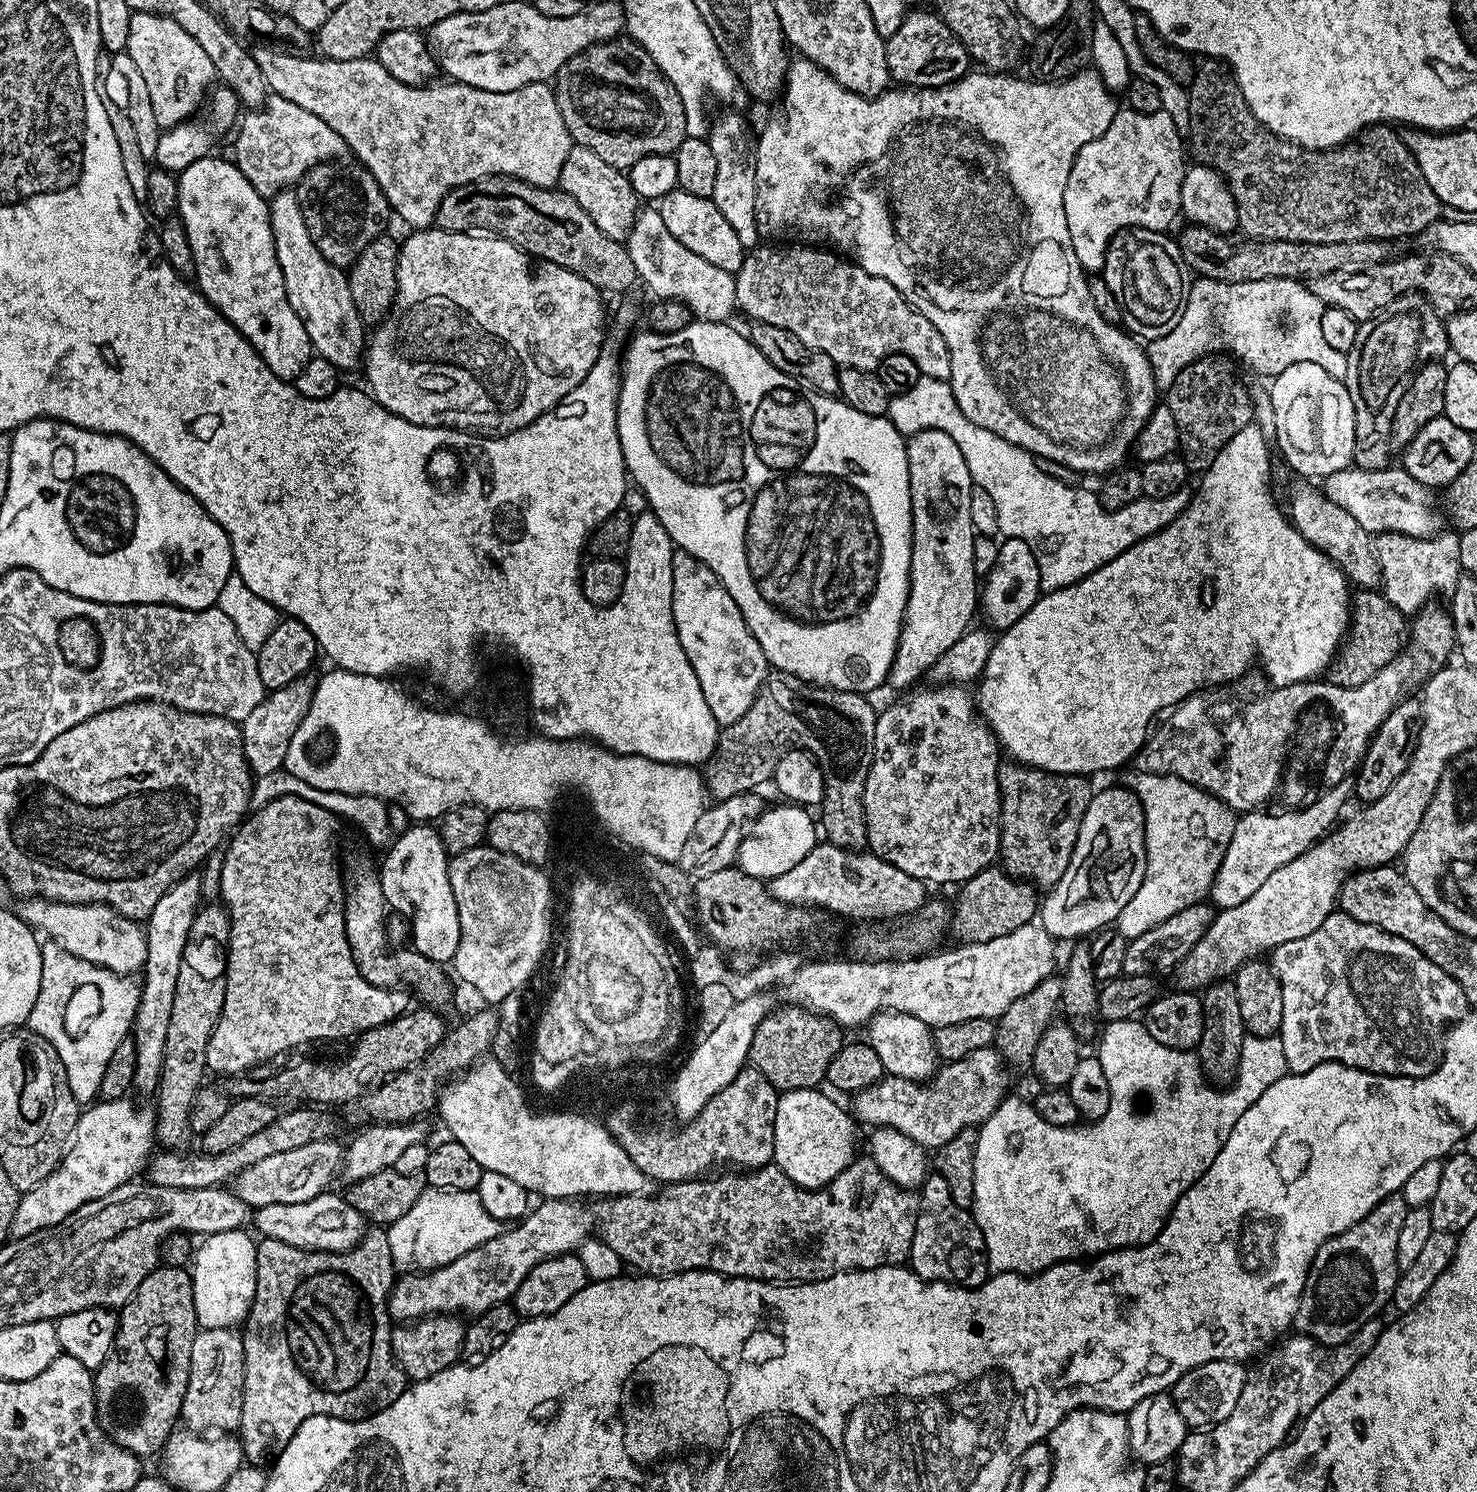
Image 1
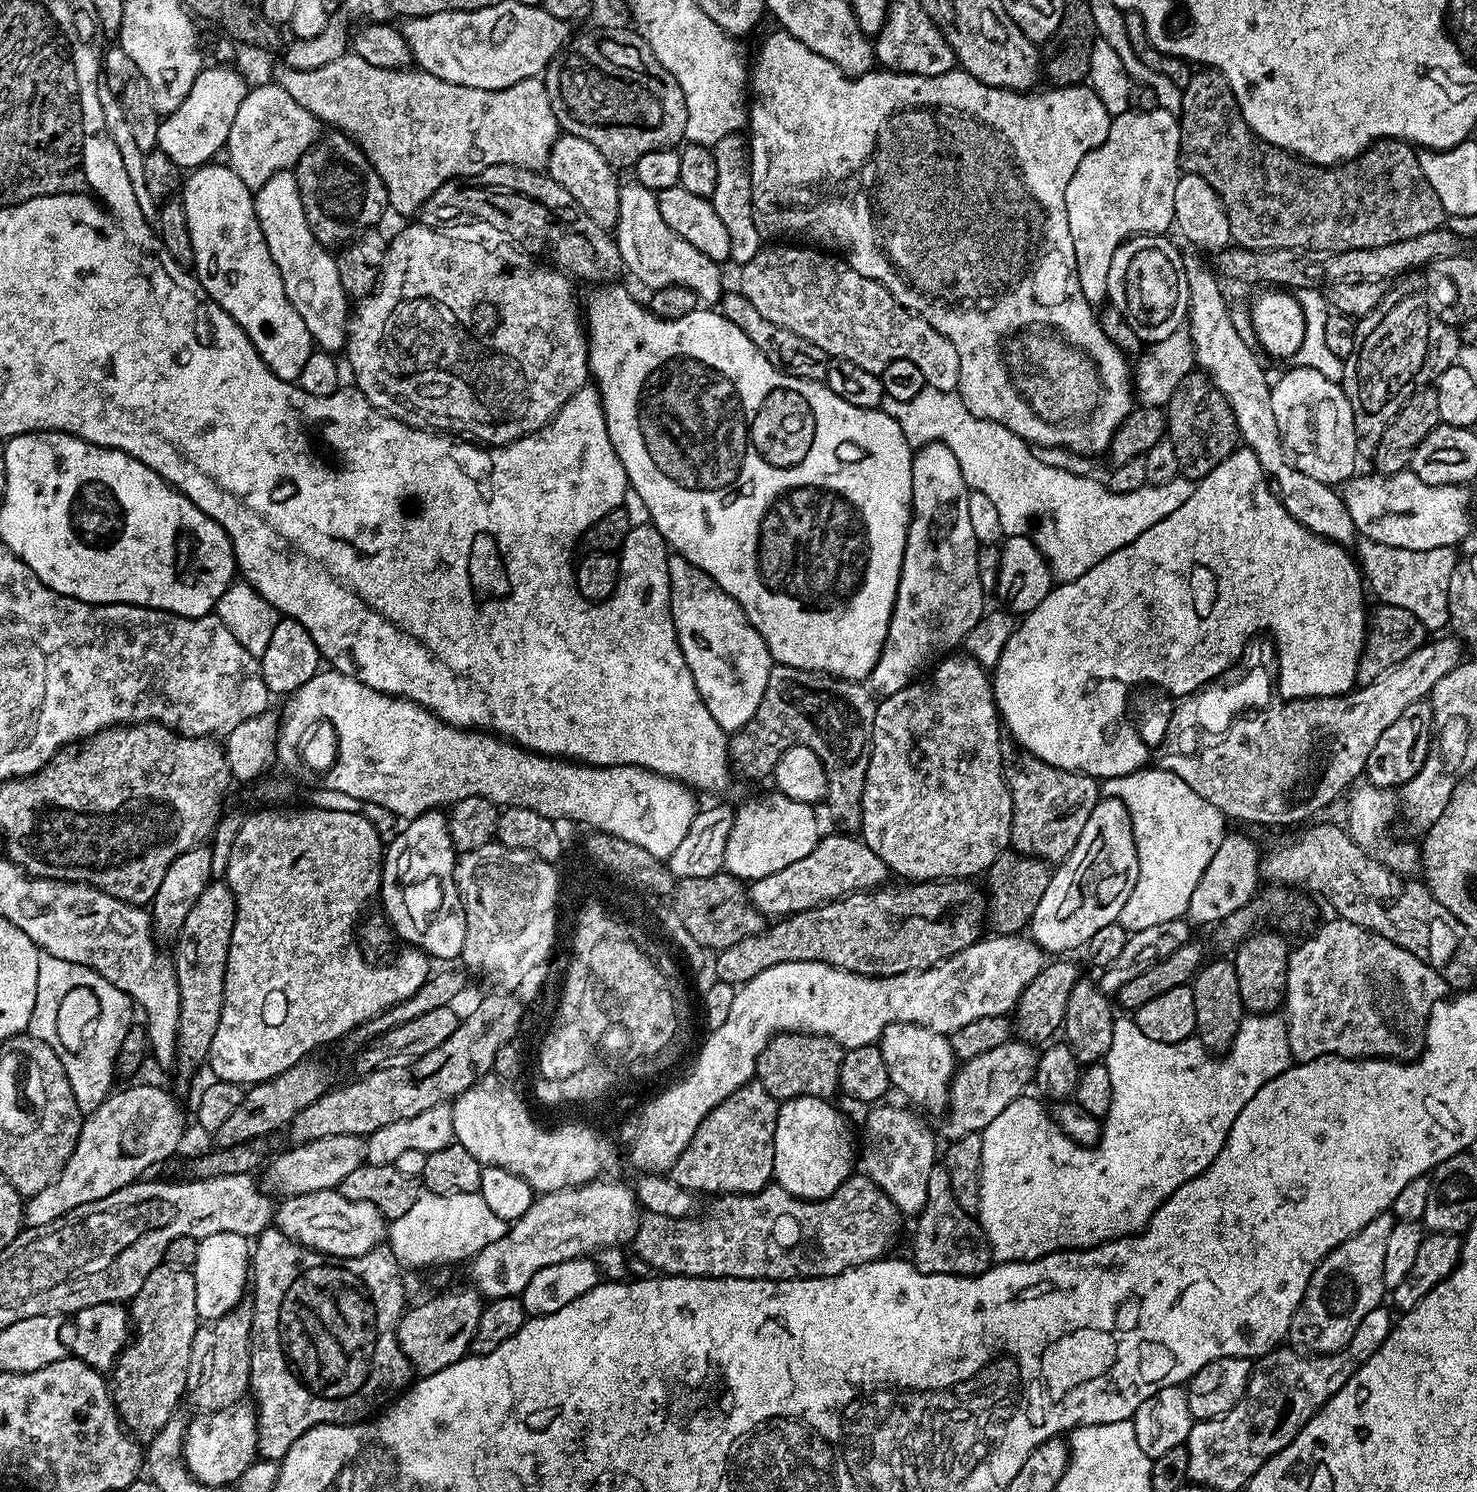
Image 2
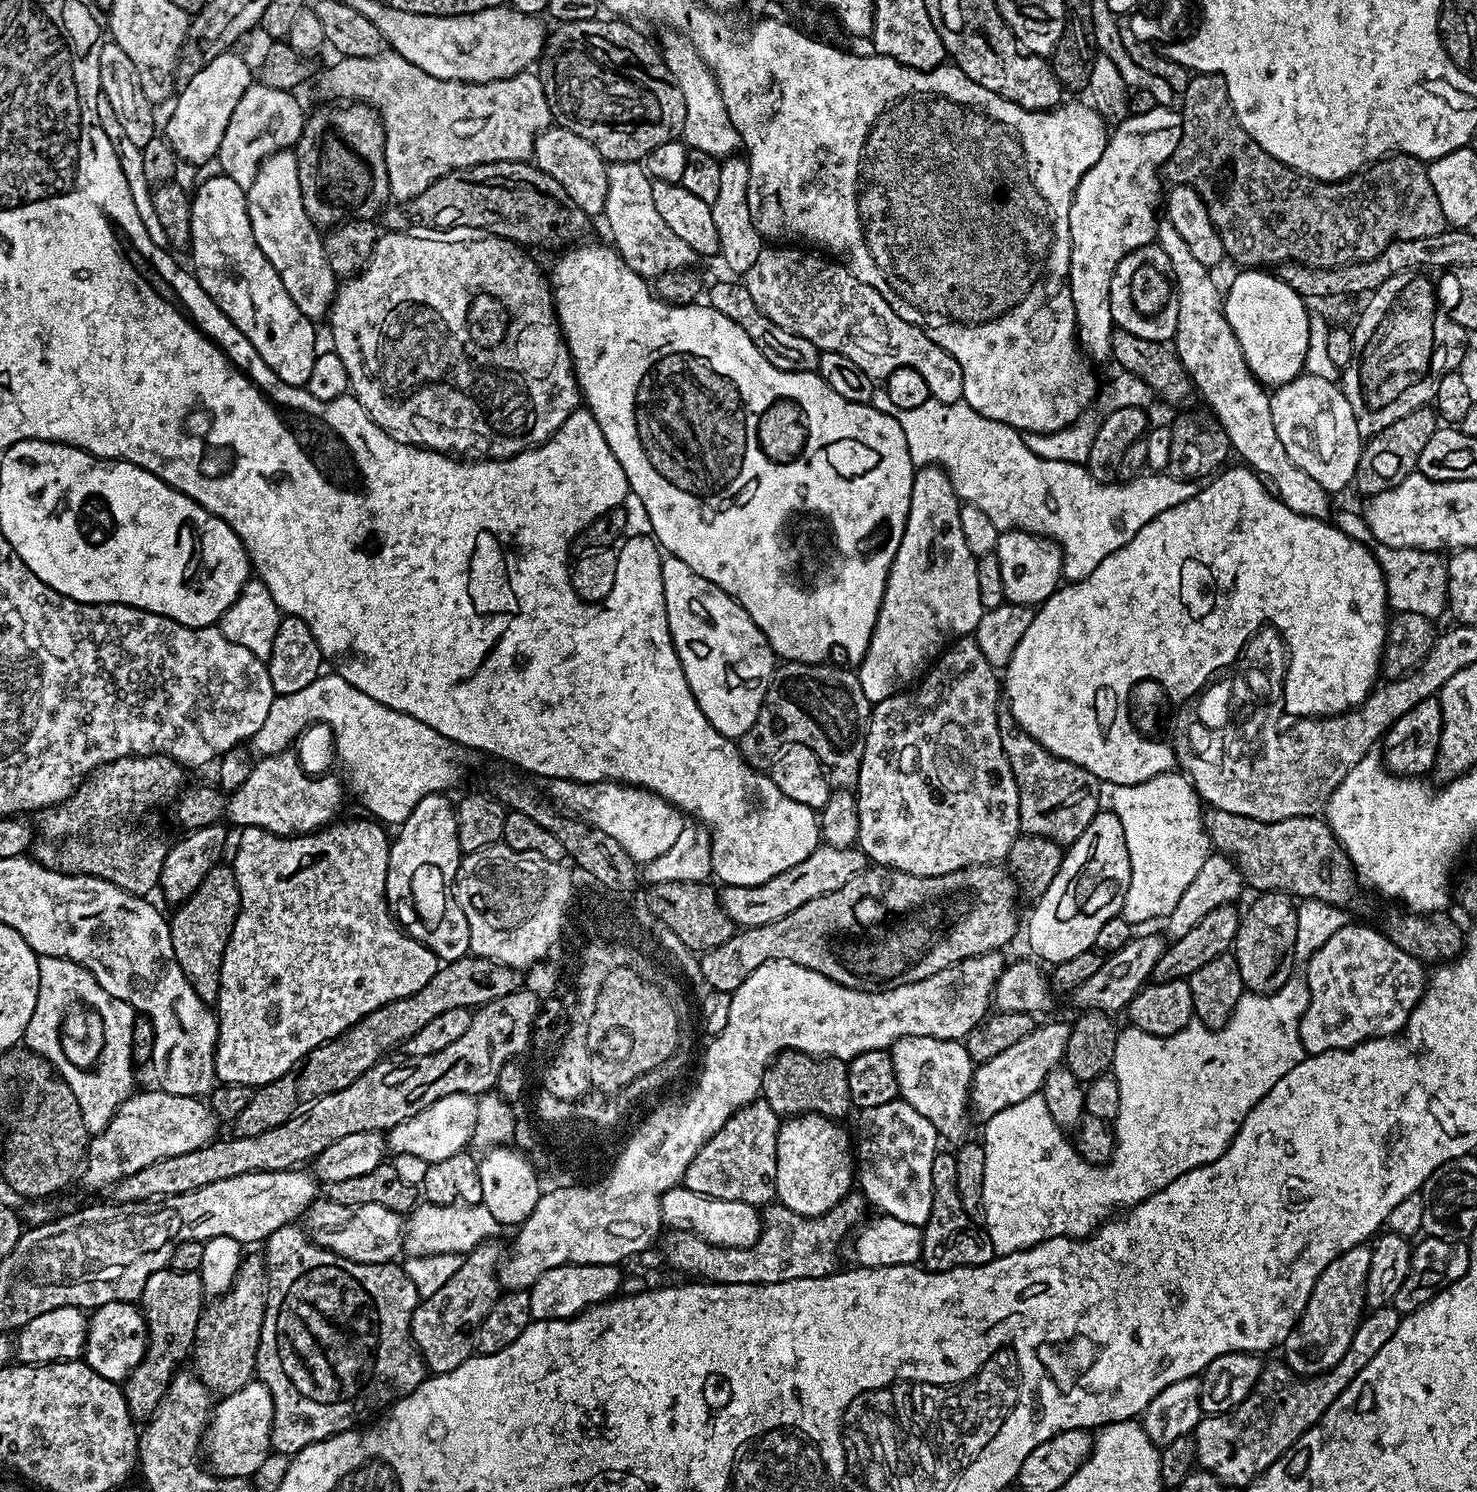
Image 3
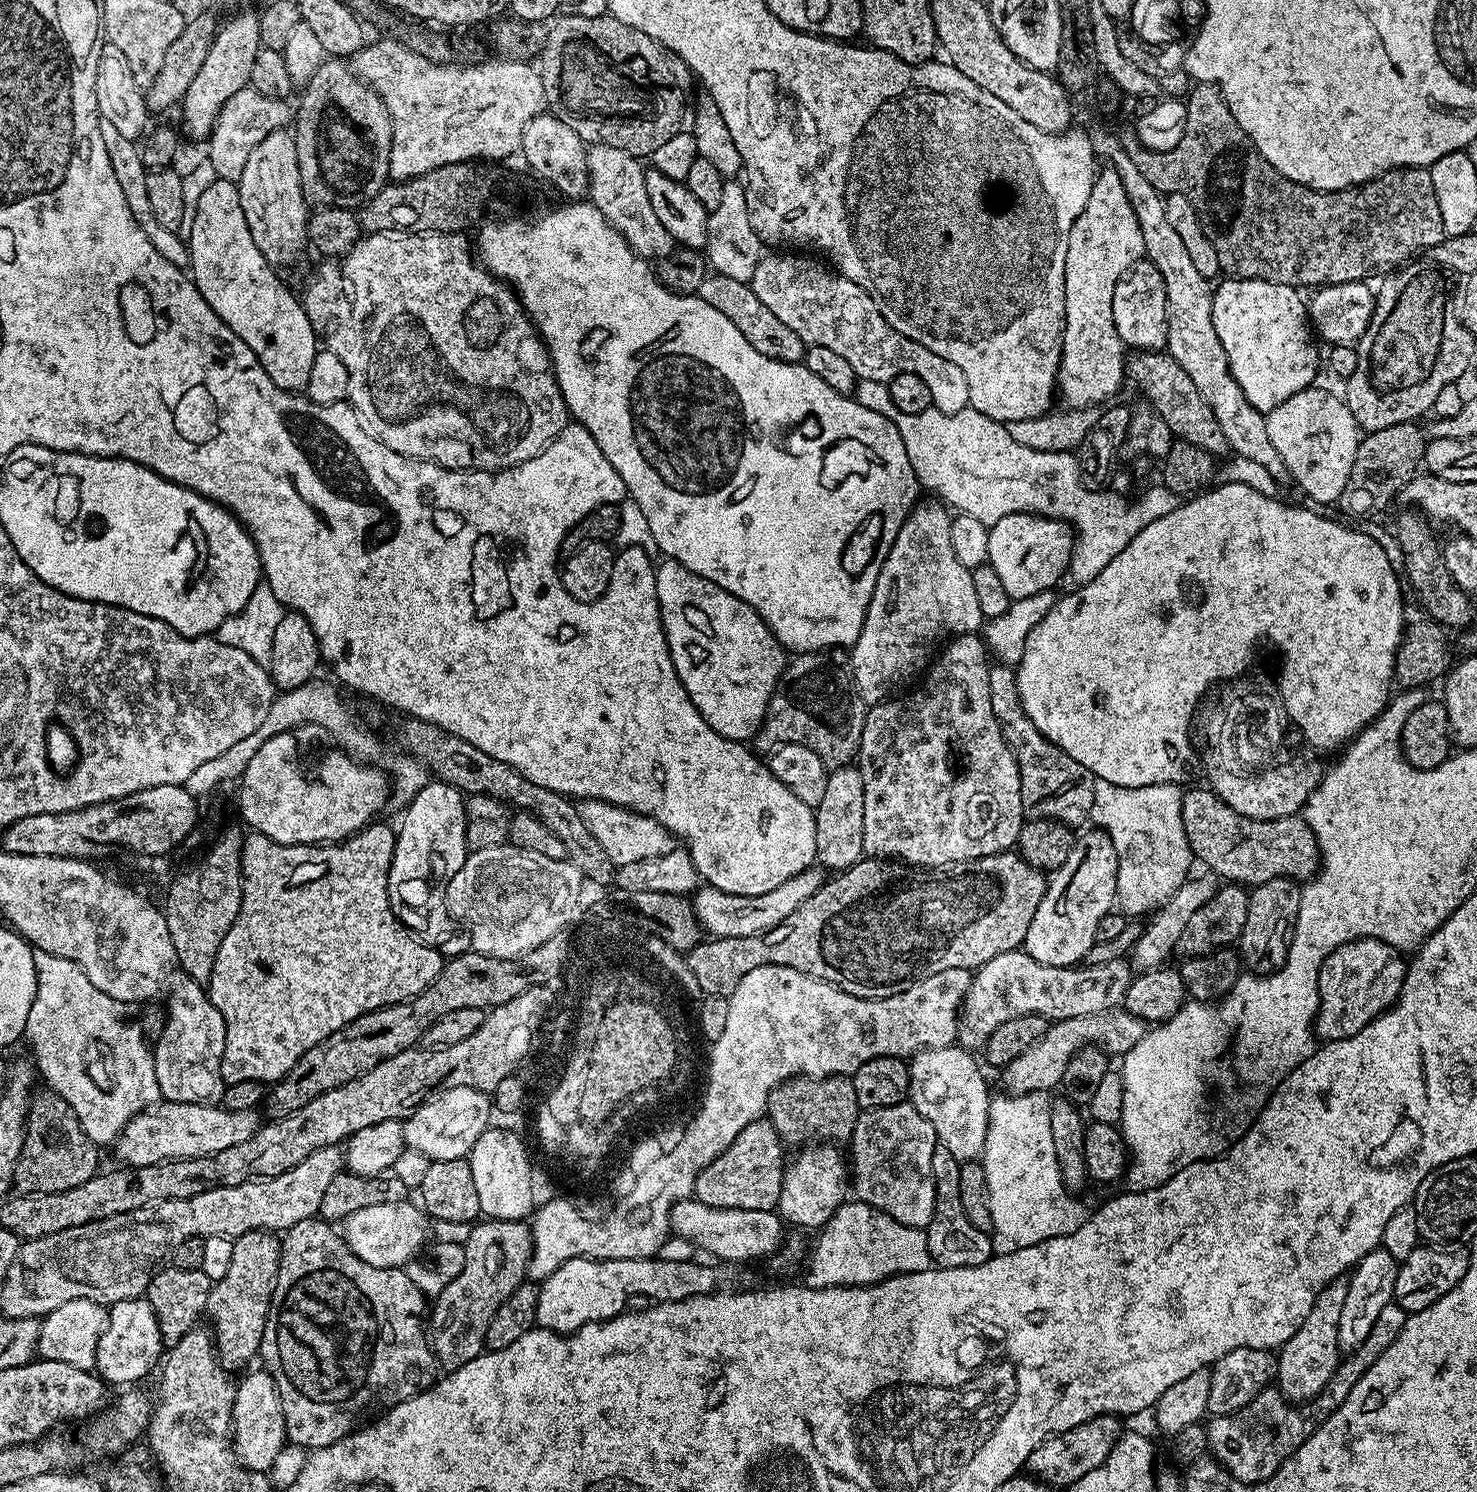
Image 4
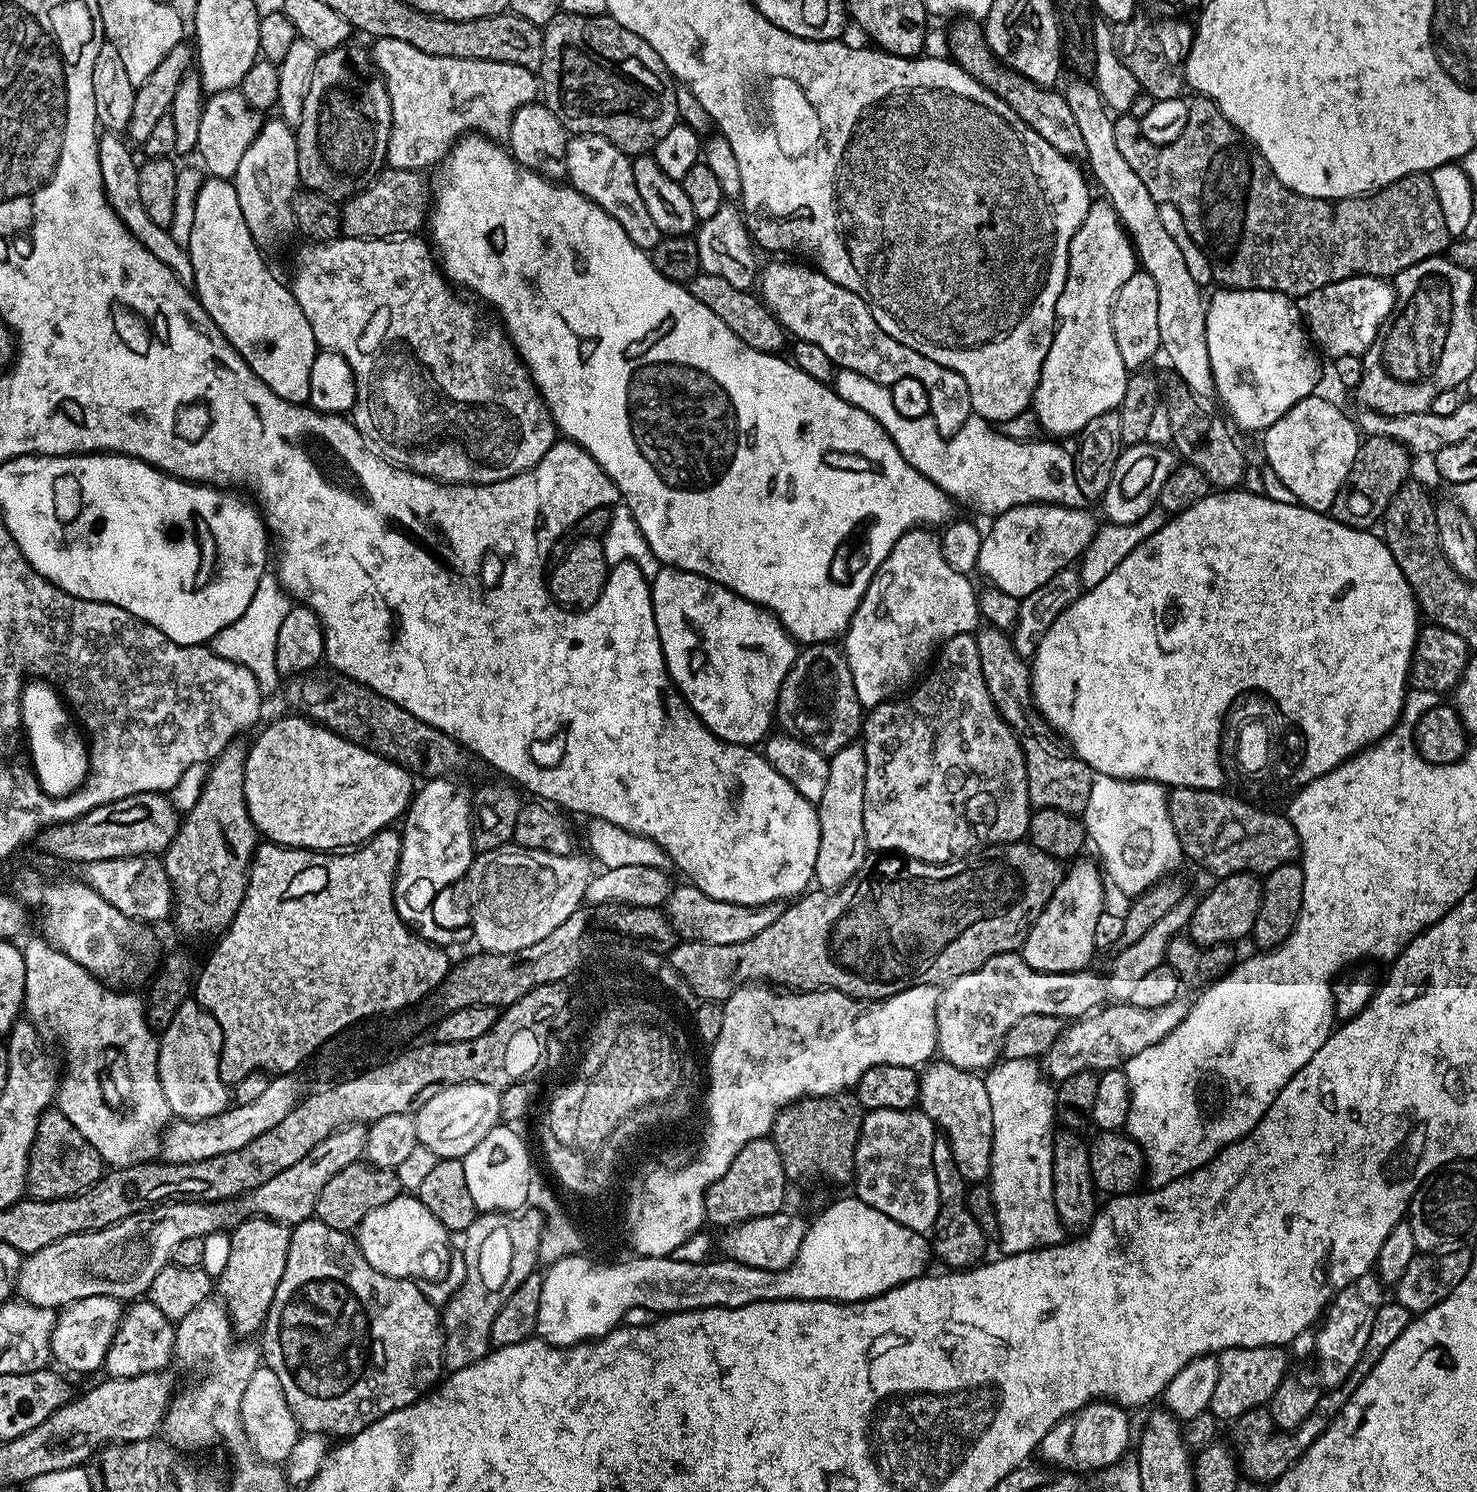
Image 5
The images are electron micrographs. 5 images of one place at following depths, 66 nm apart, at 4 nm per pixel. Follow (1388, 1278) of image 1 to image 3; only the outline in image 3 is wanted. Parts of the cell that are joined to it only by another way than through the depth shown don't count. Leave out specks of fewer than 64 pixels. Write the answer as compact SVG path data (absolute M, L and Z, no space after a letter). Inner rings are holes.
M1361 1246L1351 1248L1330 1262L1322 1274L1314 1282L1310 1290L1310 1298L1304 1307L1304 1313L1296 1322L1296 1327L1285 1338L1282 1345L1283 1359L1289 1372L1296 1373L1301 1378L1320 1376L1329 1372L1338 1362L1342 1362L1342 1354L1350 1346L1356 1333L1356 1325L1362 1319L1362 1311L1366 1301L1364 1287L1370 1274L1371 1247Z

